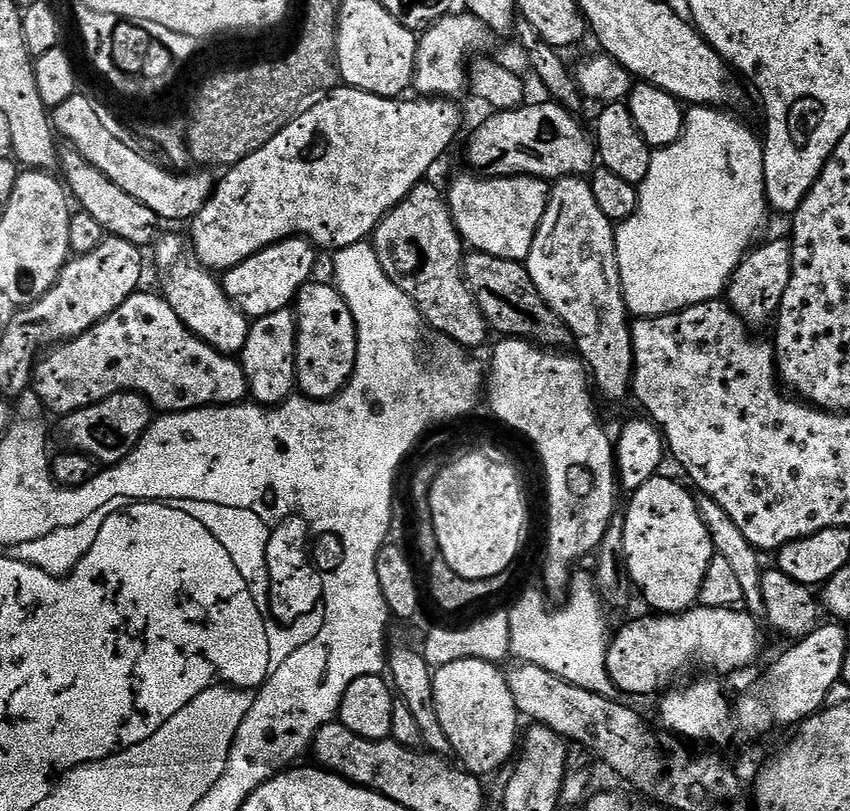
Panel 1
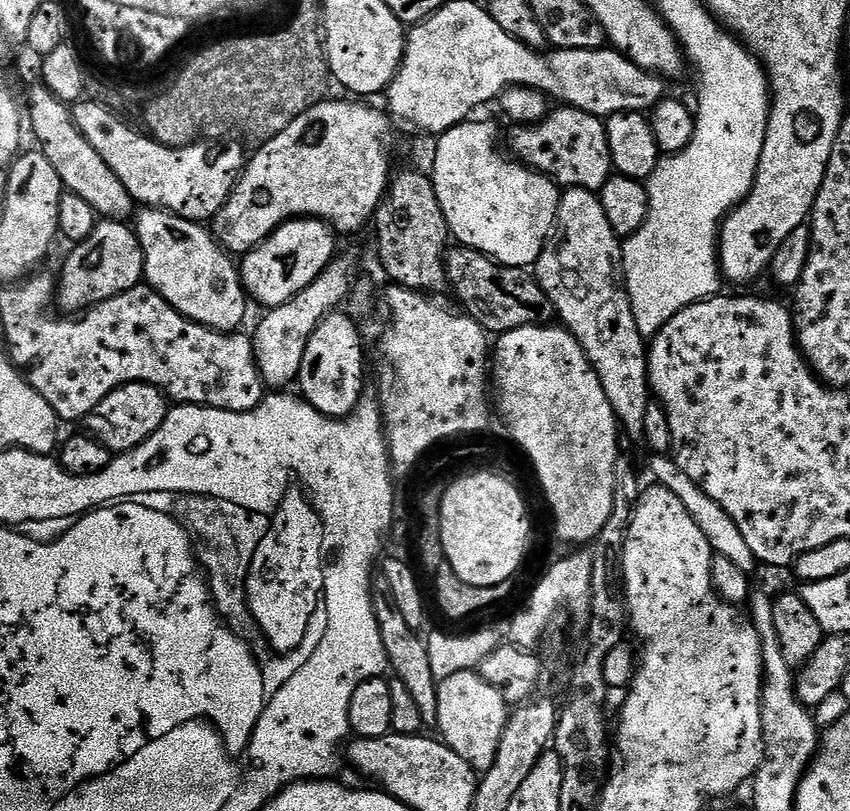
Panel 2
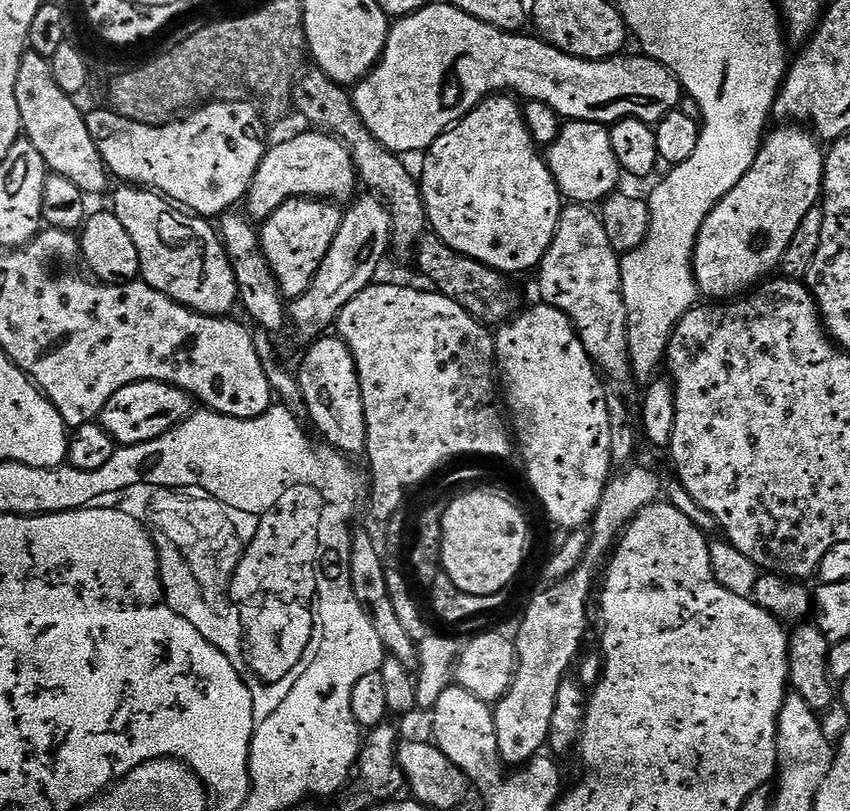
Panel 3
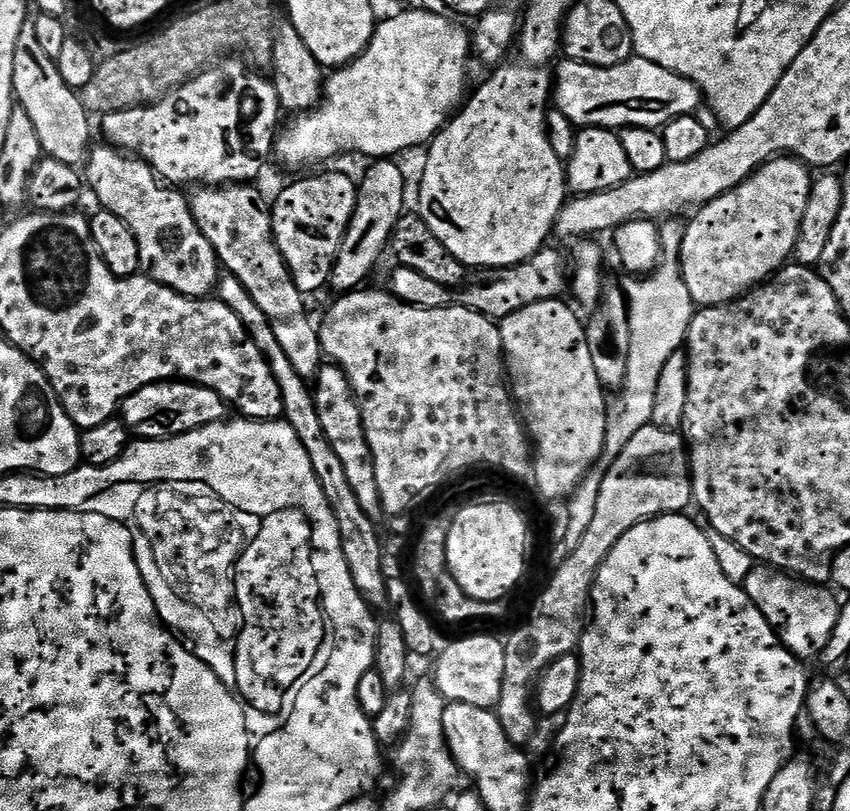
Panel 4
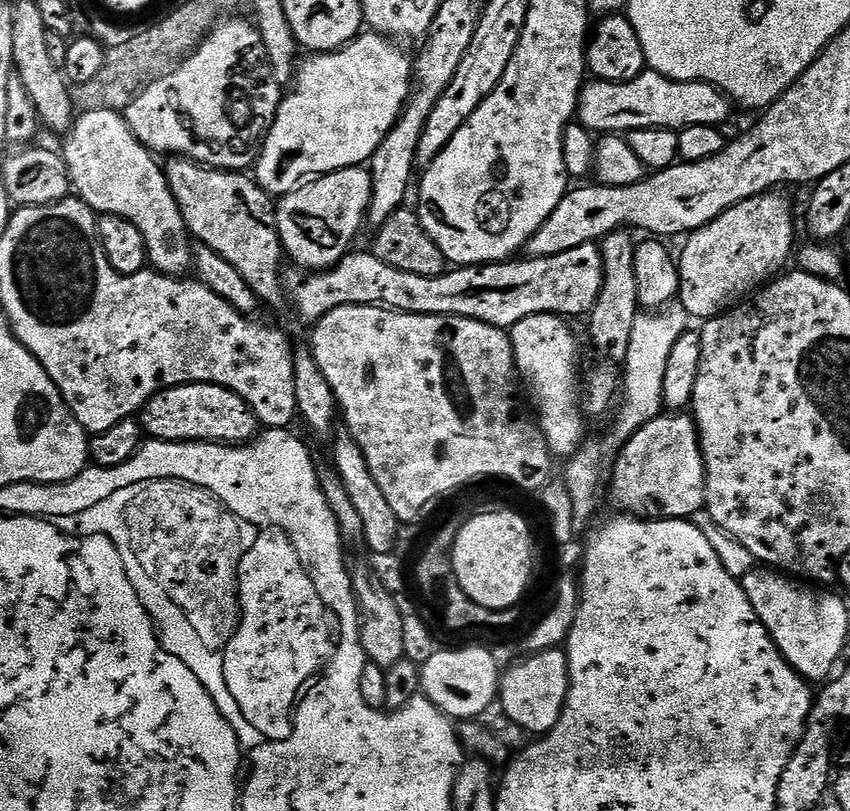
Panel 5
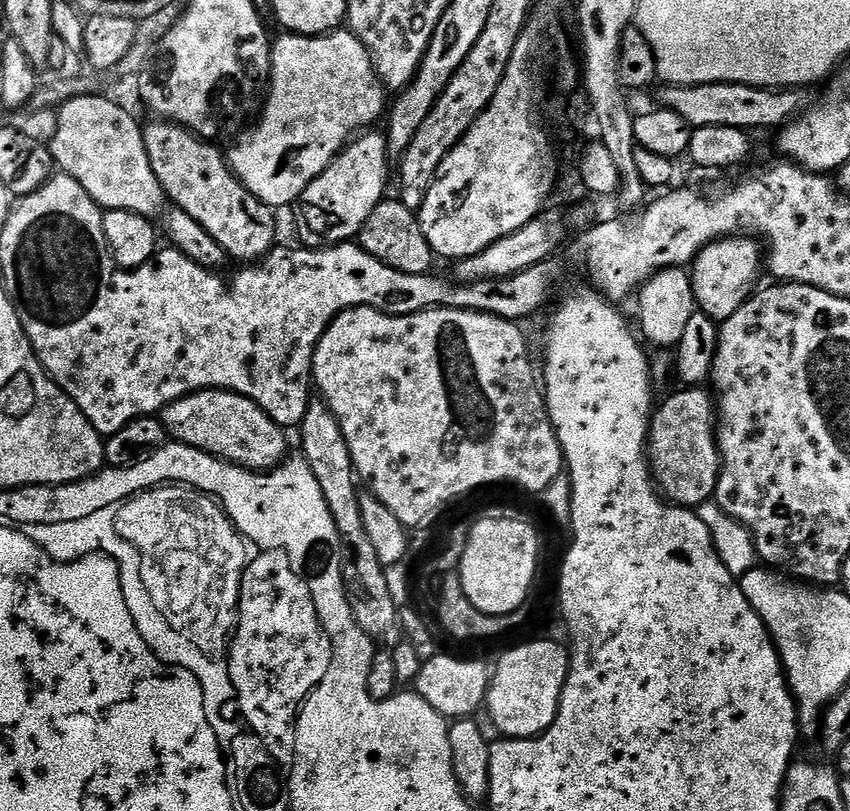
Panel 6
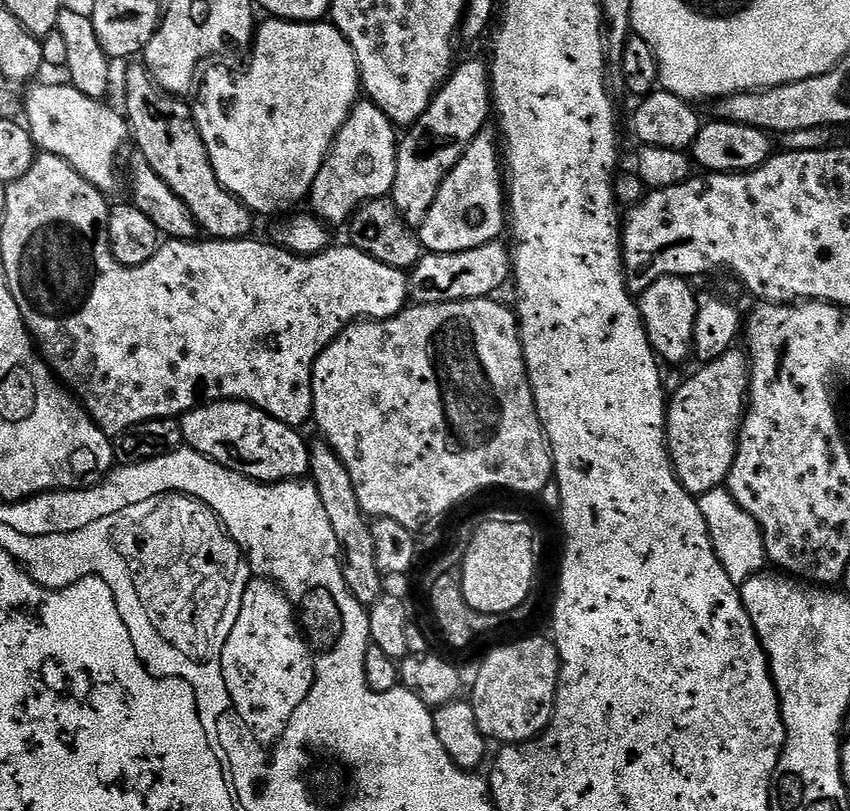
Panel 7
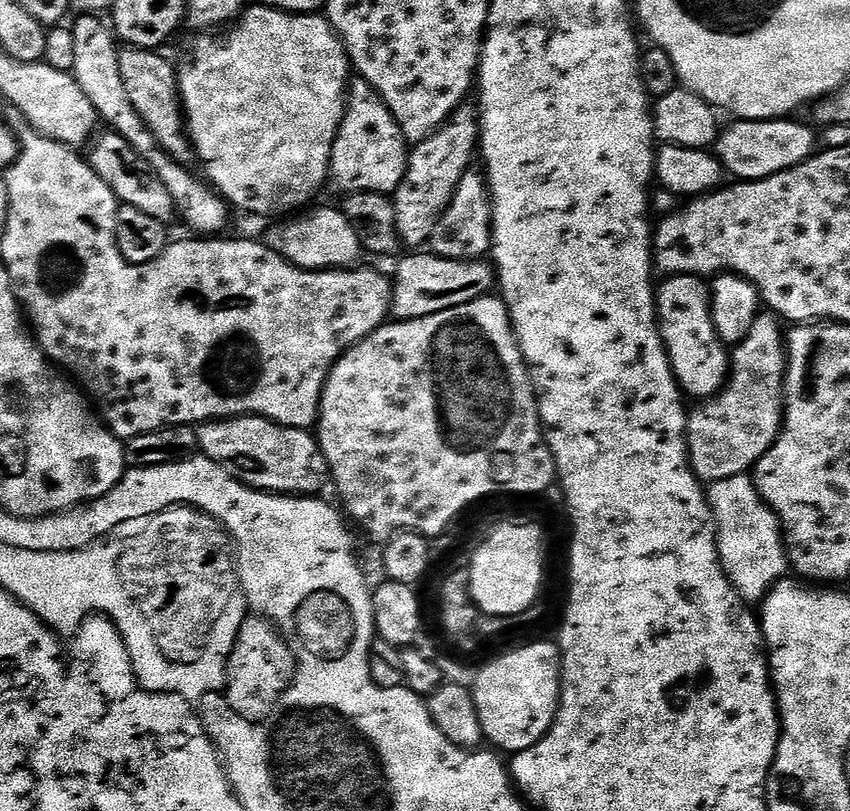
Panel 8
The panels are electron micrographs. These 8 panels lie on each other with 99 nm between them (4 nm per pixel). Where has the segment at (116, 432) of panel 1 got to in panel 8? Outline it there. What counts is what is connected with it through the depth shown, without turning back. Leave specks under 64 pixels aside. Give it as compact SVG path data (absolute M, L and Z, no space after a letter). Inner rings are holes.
M265 416L210 420L199 425L196 443L203 455L222 466L238 482L269 494L320 494L324 483L327 485L330 480L320 441L311 431L287 428Z

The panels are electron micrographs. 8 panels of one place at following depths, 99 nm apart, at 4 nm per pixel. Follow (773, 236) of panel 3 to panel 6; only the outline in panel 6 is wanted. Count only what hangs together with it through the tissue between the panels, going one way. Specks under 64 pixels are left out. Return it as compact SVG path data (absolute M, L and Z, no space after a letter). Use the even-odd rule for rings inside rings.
M741 235L725 236L707 244L690 265L697 309L717 322L730 318L734 310L738 310L751 298L757 287L760 268L762 272L762 248L755 239Z

